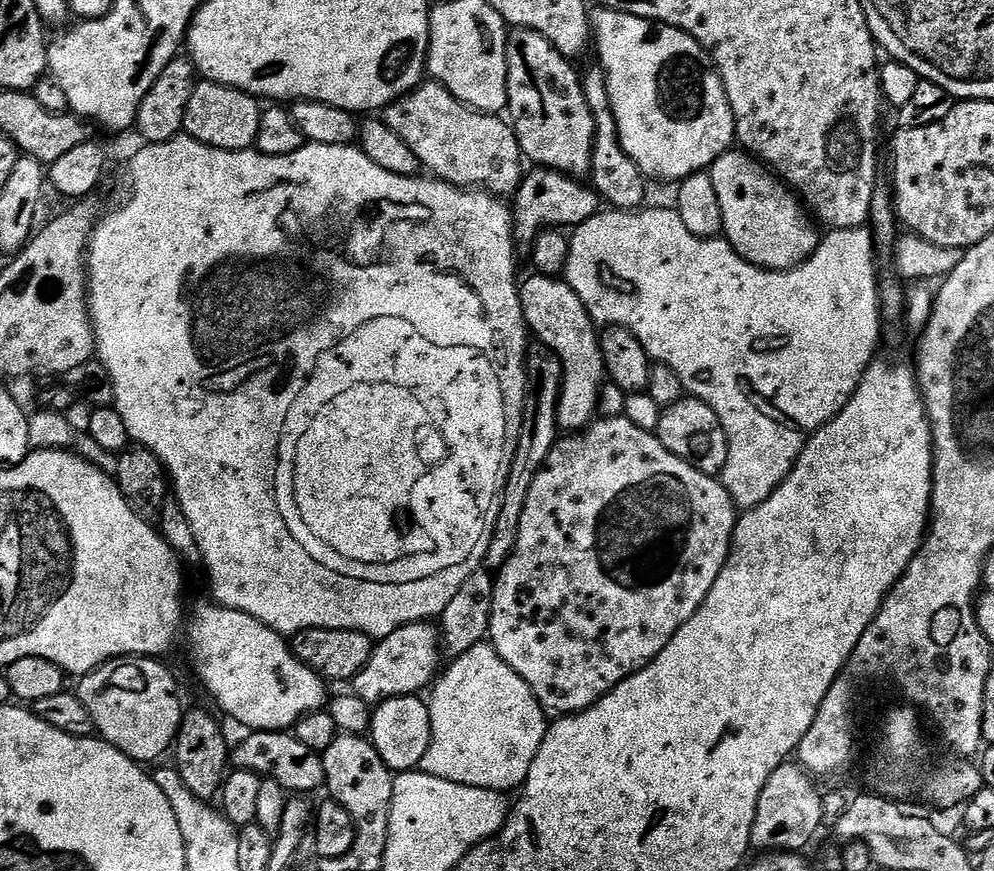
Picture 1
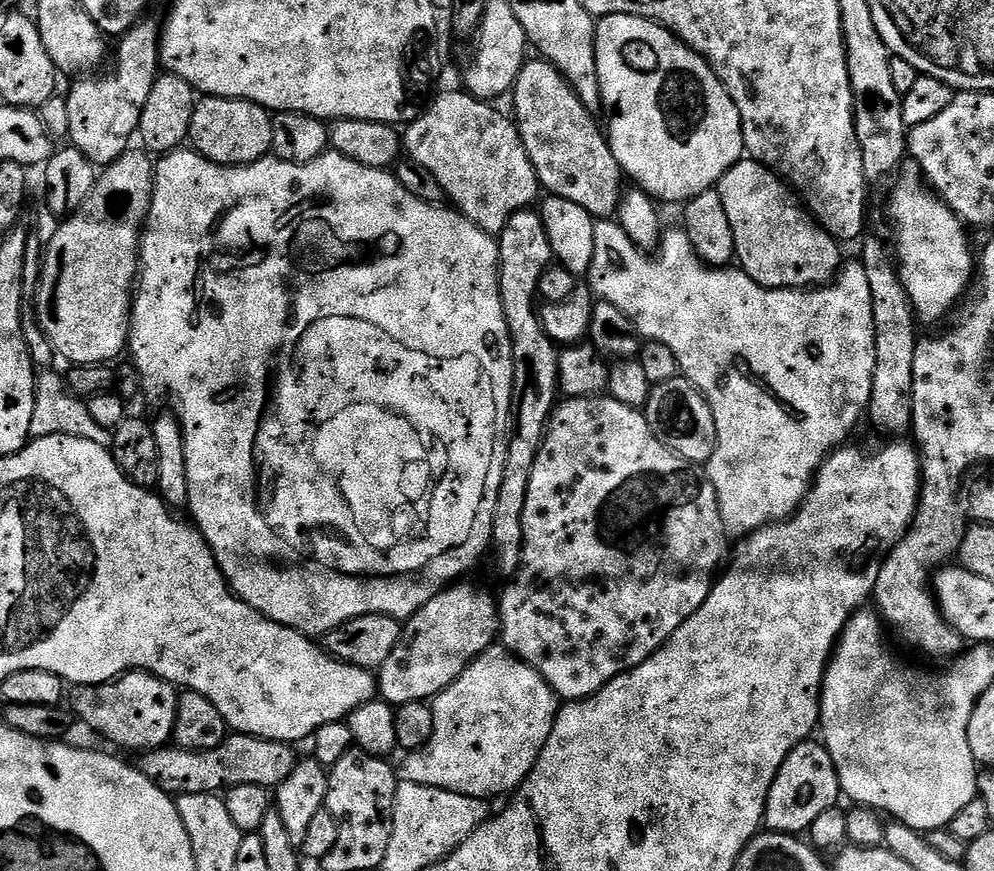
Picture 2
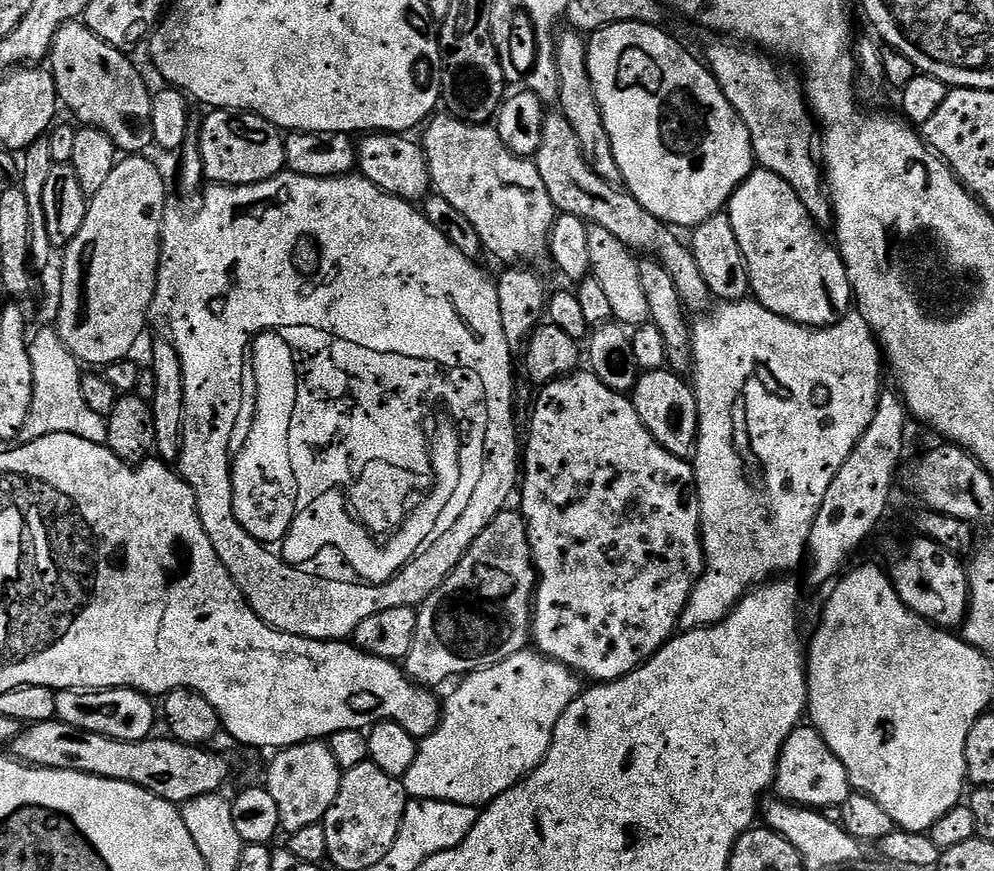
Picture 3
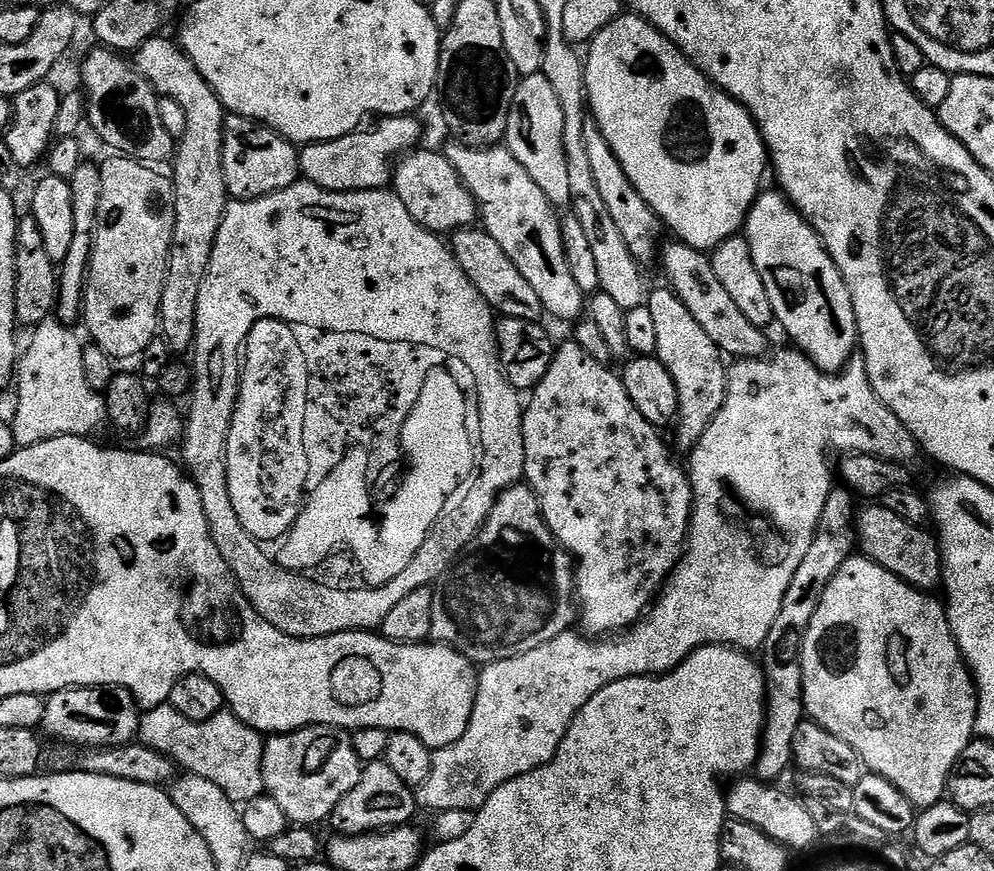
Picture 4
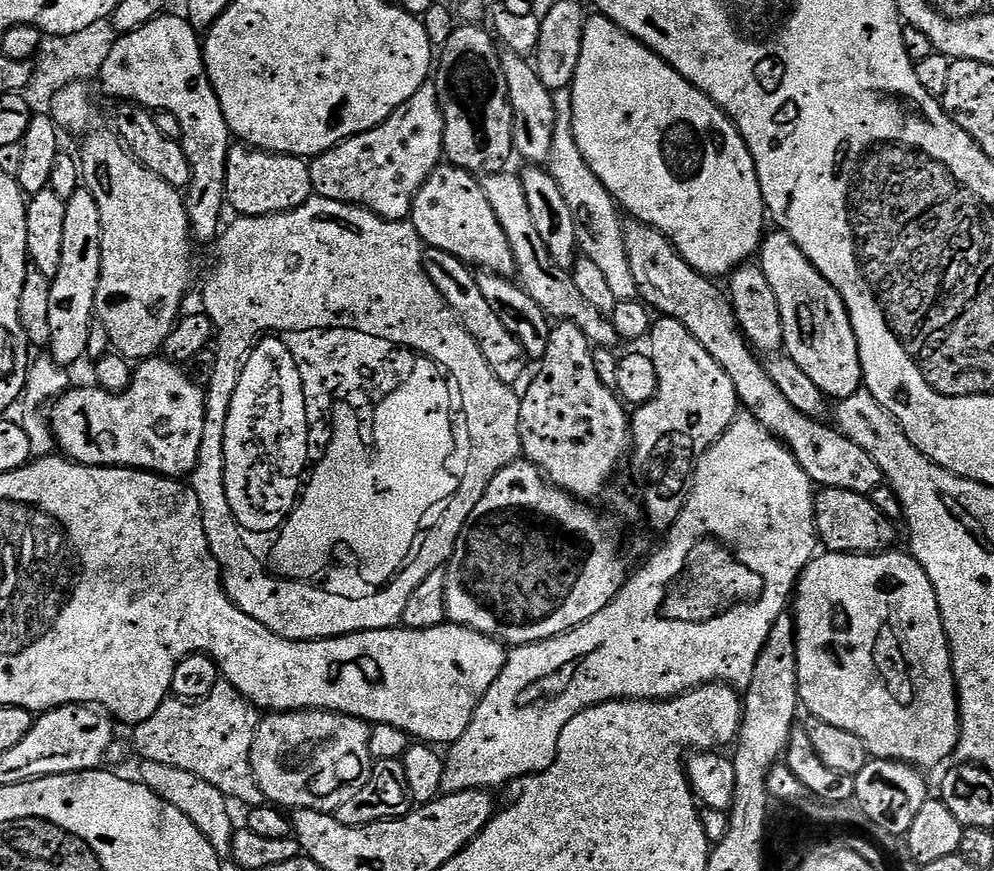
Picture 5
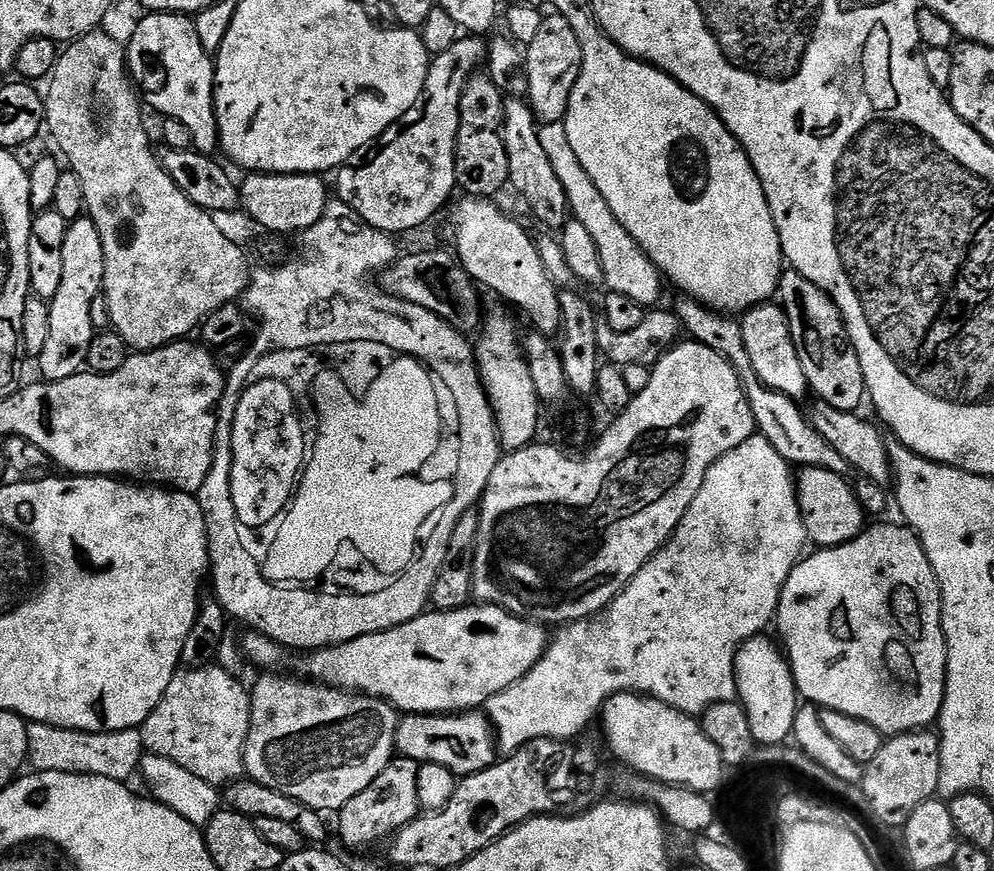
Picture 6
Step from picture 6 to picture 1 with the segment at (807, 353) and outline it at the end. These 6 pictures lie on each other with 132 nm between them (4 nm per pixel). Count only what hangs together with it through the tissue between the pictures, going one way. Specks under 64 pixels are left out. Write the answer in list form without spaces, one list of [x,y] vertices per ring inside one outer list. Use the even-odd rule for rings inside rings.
[[[743,150],[724,152],[712,164],[710,175],[714,182],[714,191],[718,193],[718,206],[722,206],[723,235],[742,259],[759,268],[787,272],[814,254],[822,236],[821,233],[816,233],[817,225],[807,207],[779,176],[769,171],[755,156]]]

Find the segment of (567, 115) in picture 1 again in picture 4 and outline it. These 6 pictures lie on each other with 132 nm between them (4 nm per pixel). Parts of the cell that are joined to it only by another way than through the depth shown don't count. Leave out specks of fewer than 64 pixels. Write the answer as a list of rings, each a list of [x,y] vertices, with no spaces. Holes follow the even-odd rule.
[[[683,242],[671,243],[665,243],[662,248],[664,276],[669,280],[665,281],[670,285],[672,291],[676,293],[676,297],[680,299],[682,306],[686,306],[686,310],[690,310],[694,322],[698,322],[698,326],[702,326],[702,330],[706,330],[706,338],[710,338],[710,342],[714,342],[714,346],[720,349],[725,357],[732,356],[731,358],[736,360],[761,359],[769,351],[768,340],[764,337],[766,335],[765,329],[754,327],[742,315],[742,310],[738,310],[738,306],[734,306],[734,298],[730,298],[730,294],[726,294],[726,290],[722,287],[722,282],[718,282],[718,274],[714,274],[709,253],[698,248],[691,248],[689,244]]]

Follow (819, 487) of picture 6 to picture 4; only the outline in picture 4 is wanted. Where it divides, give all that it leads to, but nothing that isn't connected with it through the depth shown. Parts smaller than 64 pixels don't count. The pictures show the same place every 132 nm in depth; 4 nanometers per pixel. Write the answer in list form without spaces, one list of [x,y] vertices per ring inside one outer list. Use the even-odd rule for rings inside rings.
[[[878,502],[869,504],[872,505],[869,508],[861,507],[854,517],[854,531],[859,551],[878,566],[890,570],[890,574],[902,578],[915,588],[939,589],[942,584],[942,569],[937,537],[931,531],[924,532],[925,529],[921,526],[910,526],[910,522],[898,518],[898,514],[886,510]]]

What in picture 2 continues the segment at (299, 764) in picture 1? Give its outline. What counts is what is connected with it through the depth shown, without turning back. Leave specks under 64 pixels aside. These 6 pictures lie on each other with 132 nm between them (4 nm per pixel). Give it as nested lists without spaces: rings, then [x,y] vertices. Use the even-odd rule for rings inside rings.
[[[229,734],[214,750],[191,752],[185,748],[165,746],[143,753],[138,761],[140,773],[154,786],[175,798],[182,794],[223,793],[234,786],[262,786],[275,790],[294,770],[298,755],[291,743],[282,740],[267,740],[257,736]]]

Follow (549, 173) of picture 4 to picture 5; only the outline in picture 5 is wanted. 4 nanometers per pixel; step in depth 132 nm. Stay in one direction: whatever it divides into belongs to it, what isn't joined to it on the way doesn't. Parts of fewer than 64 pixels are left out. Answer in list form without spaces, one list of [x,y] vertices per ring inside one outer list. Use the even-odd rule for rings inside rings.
[[[505,51],[500,57],[506,74],[506,90],[510,94],[512,107],[512,147],[517,157],[528,160],[529,165],[547,165],[550,158],[550,146],[554,142],[554,122],[556,121],[556,103],[552,97],[553,89],[547,88],[536,73],[533,61]]]

